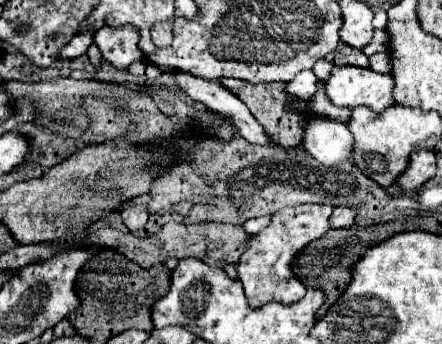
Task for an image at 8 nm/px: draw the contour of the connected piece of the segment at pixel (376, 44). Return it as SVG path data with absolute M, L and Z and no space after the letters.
M375 30L371 42L363 48L363 52L365 52L367 56L371 56L371 54L375 54L375 52L383 52L383 50L387 50L387 46L389 46L387 32L385 32L385 30Z

